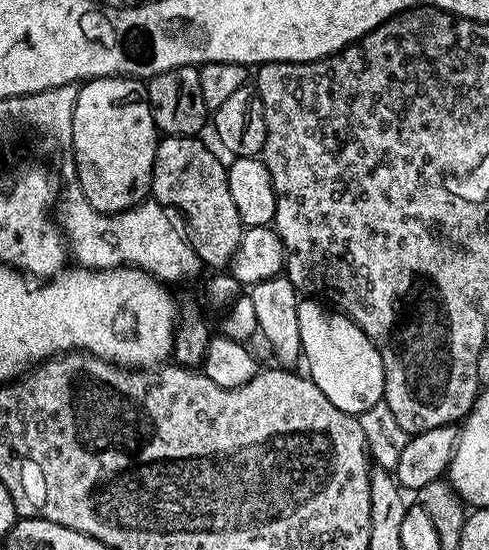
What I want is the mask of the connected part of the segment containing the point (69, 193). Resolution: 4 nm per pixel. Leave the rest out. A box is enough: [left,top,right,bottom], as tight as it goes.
[58,162,202,285]

